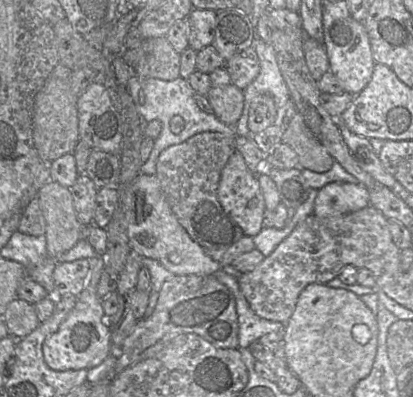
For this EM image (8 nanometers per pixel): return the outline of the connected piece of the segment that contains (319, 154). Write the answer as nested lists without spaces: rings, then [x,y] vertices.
[[[298,111],[283,131],[282,143],[289,145],[296,152],[299,168],[316,173],[325,173],[331,169],[333,157],[309,129],[303,115]]]

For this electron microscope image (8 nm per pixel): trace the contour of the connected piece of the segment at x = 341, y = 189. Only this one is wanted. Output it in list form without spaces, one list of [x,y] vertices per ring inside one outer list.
[[[332,182],[318,191],[313,215],[334,217],[355,212],[370,205],[368,189],[362,184]]]

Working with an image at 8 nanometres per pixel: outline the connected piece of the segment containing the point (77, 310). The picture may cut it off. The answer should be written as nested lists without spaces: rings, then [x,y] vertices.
[[[94,257],[88,260],[90,274],[83,291],[77,296],[74,308],[58,330],[49,335],[43,343],[44,360],[53,370],[90,369],[99,365],[112,352],[110,324],[102,306],[103,299],[97,295],[100,277],[107,266],[106,259]]]

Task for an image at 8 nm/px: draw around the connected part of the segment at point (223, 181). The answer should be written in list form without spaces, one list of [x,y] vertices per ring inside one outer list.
[[[240,152],[229,158],[222,170],[218,185],[218,199],[225,212],[239,225],[244,235],[253,237],[262,227],[266,209],[257,180]]]

